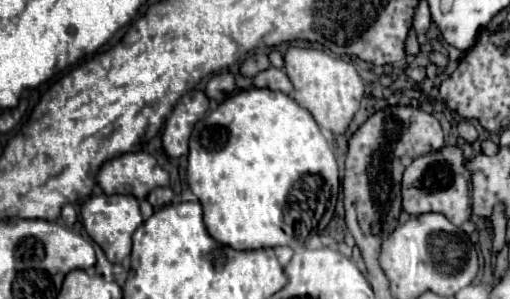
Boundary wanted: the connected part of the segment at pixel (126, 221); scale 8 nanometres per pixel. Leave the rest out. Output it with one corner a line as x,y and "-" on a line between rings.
99,195
91,197
81,207
81,217
89,237
105,251
111,263
123,261
131,253
131,235
143,223
139,203
133,195

